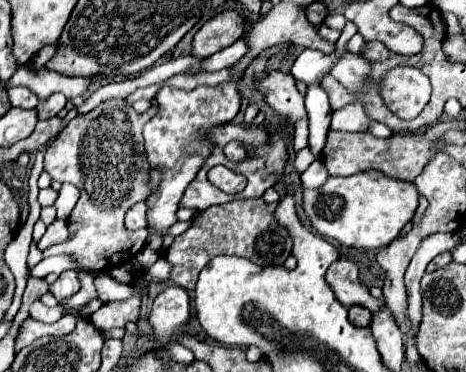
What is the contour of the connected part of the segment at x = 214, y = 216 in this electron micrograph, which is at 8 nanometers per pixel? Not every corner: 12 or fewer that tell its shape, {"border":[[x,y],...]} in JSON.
{"border":[[242,199],[202,211],[166,251],[190,291],[218,255],[284,265],[292,237],[278,203]]}

